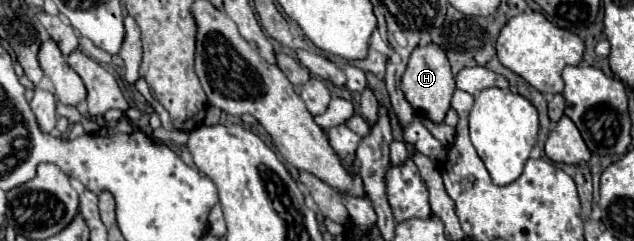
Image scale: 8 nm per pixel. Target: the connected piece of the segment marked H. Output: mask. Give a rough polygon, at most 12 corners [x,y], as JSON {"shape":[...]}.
{"shape":[[436,44],[414,48],[402,92],[418,114],[444,122],[454,76]]}

